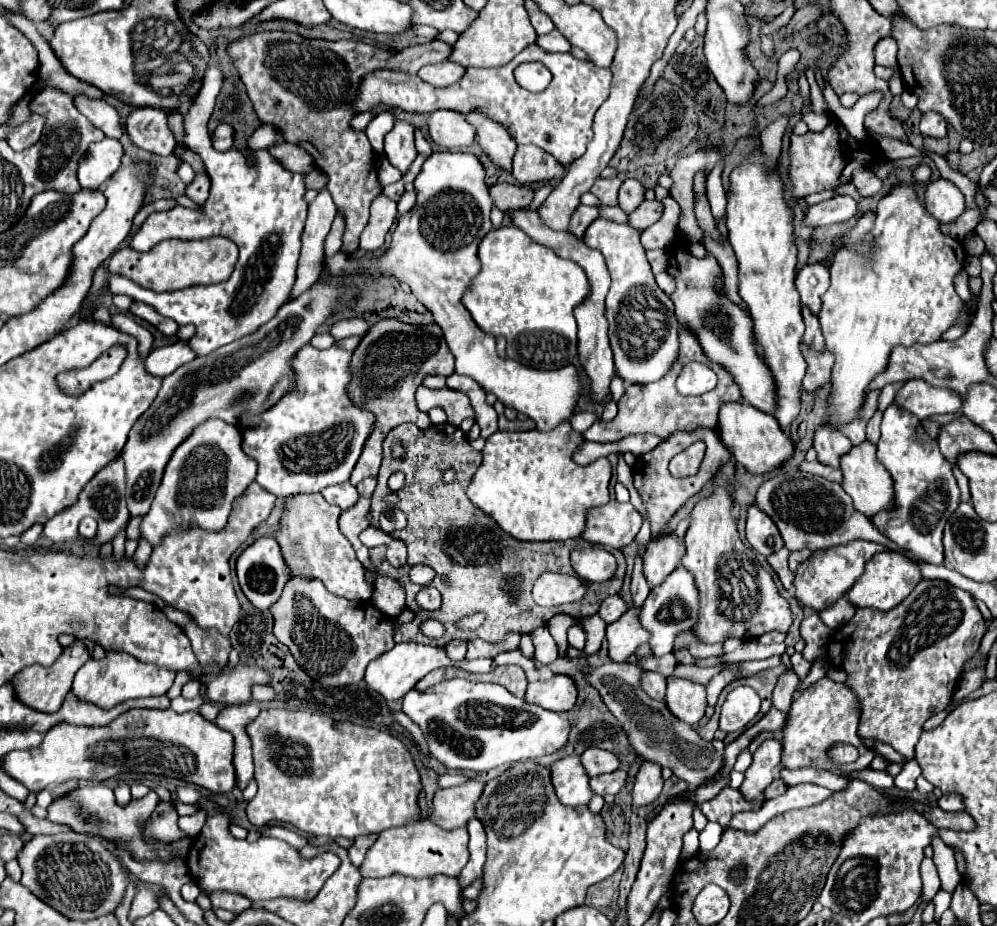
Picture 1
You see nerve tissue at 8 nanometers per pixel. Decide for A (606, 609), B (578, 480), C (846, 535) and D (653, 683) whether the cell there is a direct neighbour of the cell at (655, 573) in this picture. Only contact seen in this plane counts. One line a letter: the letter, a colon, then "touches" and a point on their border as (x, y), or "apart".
A: apart
B: apart
C: apart
D: apart

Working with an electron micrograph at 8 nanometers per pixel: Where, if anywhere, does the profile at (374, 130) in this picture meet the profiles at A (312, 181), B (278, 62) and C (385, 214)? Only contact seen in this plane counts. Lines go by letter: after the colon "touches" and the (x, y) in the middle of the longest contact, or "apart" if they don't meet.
A: apart
B: touches (370, 143)
C: apart

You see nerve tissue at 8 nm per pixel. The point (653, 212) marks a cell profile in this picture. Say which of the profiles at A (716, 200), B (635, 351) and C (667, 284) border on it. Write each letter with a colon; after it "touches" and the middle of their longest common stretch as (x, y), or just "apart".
A: apart
B: touches (633, 227)
C: apart

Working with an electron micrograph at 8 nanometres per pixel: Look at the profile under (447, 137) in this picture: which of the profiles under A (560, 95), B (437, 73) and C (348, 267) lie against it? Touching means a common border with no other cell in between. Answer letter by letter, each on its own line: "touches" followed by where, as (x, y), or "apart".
A: touches (450, 110)
B: apart
C: touches (448, 149)

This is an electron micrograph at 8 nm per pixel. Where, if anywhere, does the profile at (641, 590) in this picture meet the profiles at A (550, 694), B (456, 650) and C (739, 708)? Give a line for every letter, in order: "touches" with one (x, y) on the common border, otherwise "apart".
A: apart
B: apart
C: apart

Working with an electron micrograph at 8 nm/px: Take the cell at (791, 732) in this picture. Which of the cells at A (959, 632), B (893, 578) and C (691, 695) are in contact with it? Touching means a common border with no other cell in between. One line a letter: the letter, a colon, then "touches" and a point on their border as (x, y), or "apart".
A: touches (860, 706)
B: apart
C: apart

